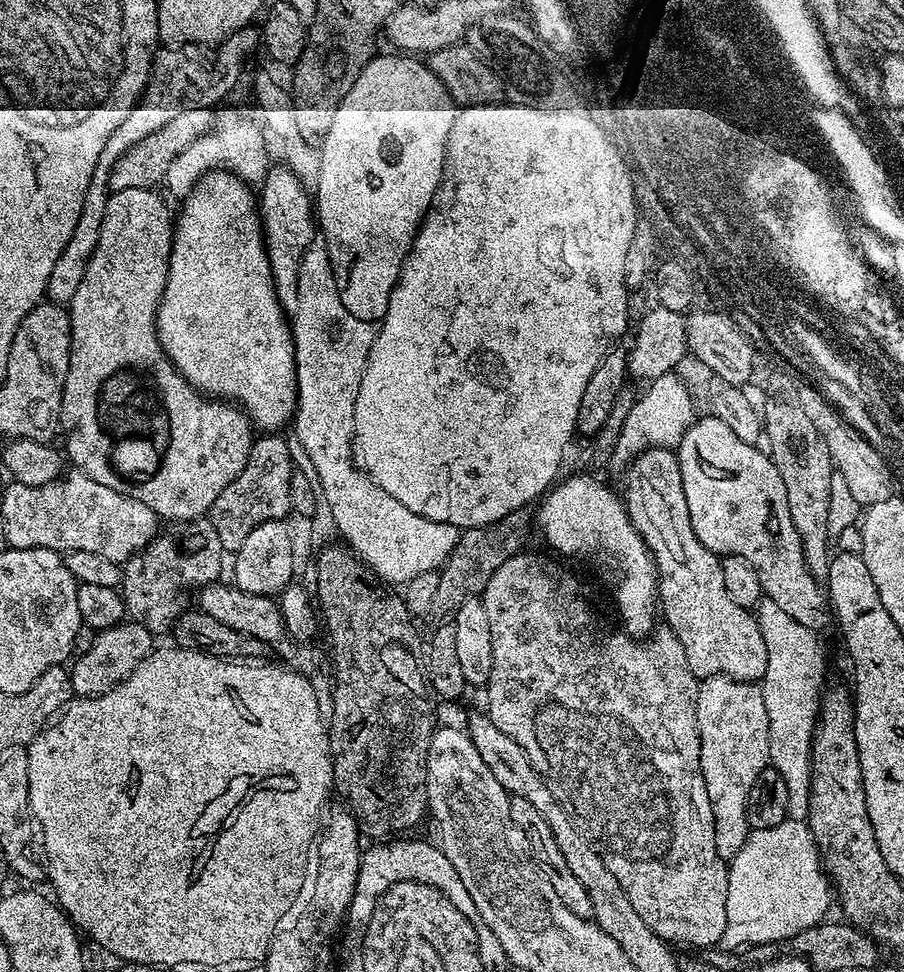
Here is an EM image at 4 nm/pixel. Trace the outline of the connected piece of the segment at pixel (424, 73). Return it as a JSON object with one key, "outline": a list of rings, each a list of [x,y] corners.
{"outline":[[[380,54],[372,59],[362,70],[362,74],[358,74],[354,86],[338,106],[338,114],[334,114],[334,122],[330,125],[330,130],[324,135],[318,148],[320,169],[318,170],[318,186],[314,190],[314,215],[318,221],[318,232],[324,237],[326,250],[330,254],[330,262],[334,270],[338,294],[342,298],[342,306],[346,306],[346,310],[350,310],[350,314],[354,314],[354,318],[373,322],[383,321],[386,310],[390,306],[390,294],[404,268],[404,259],[408,256],[409,250],[412,249],[416,231],[424,220],[424,213],[432,204],[432,199],[436,197],[444,169],[446,142],[450,138],[450,130],[454,126],[454,118],[458,111],[451,94],[446,90],[446,86],[432,73],[432,69],[423,59],[413,58],[408,54],[392,55],[396,56]]]}

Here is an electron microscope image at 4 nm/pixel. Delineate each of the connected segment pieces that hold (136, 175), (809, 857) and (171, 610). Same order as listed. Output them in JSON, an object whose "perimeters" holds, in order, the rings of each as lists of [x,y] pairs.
{"perimeters":[[[[193,106],[183,109],[174,118],[170,118],[170,122],[166,122],[166,126],[162,126],[162,130],[154,130],[154,134],[142,138],[133,148],[126,150],[126,154],[122,154],[110,170],[109,193],[118,190],[138,190],[139,188],[155,189],[157,186],[163,185],[166,170],[170,170],[170,162],[174,162],[174,158],[178,158],[178,154],[182,154],[182,150],[186,150],[195,140],[209,135],[213,131],[212,115],[214,112],[210,108]]],[[[789,818],[766,830],[751,829],[748,841],[728,864],[726,930],[719,947],[724,950],[744,950],[749,946],[769,946],[768,944],[776,944],[779,940],[791,941],[792,937],[821,923],[827,917],[824,915],[828,912],[828,892],[830,896],[830,880],[804,820]]],[[[201,518],[190,520],[179,525],[180,532],[168,532],[157,535],[156,539],[144,547],[141,552],[123,561],[122,564],[122,595],[124,598],[124,611],[135,623],[140,624],[153,634],[171,633],[176,619],[186,611],[184,595],[193,588],[199,590],[207,584],[217,583],[221,579],[220,571],[225,571],[226,553],[222,542],[218,542],[218,534],[214,530],[211,519]]]]}

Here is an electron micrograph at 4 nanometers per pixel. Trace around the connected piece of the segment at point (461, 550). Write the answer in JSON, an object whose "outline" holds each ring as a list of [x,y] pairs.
{"outline":[[[519,508],[506,518],[498,518],[498,522],[490,522],[486,526],[466,528],[460,533],[460,541],[454,546],[443,568],[439,569],[438,590],[426,613],[429,625],[451,624],[456,619],[462,602],[470,602],[483,597],[486,582],[494,578],[494,570],[502,566],[510,558],[517,556],[528,540],[528,530],[534,526],[534,516],[528,508]]]}

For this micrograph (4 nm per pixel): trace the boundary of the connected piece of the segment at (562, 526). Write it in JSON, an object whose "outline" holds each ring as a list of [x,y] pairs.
{"outline":[[[572,476],[563,480],[538,504],[538,528],[540,526],[544,531],[545,542],[553,548],[553,553],[589,560],[602,575],[609,576],[620,614],[628,623],[652,621],[658,614],[656,564],[644,545],[644,539],[630,522],[625,501],[621,497],[619,500],[602,481],[592,476]]]}

